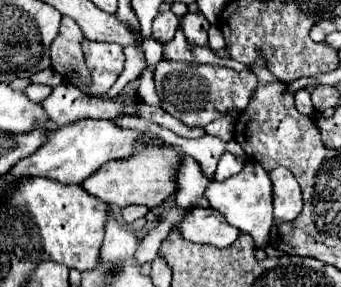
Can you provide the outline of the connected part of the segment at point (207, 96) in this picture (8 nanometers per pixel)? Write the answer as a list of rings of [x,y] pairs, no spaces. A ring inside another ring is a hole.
[[[160,61],[154,71],[154,81],[162,109],[188,127],[206,127],[232,111],[244,111],[256,89],[256,75],[250,71],[234,71],[220,65],[198,63],[180,65],[178,61]]]

